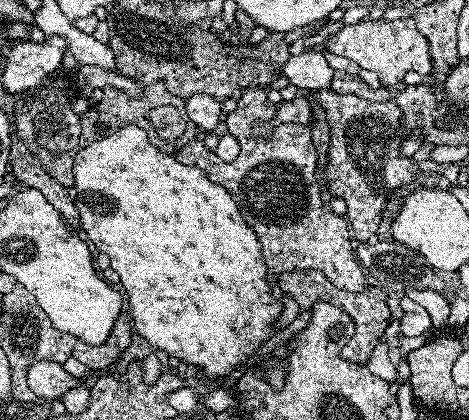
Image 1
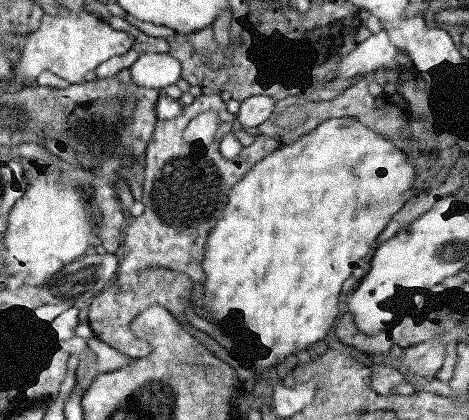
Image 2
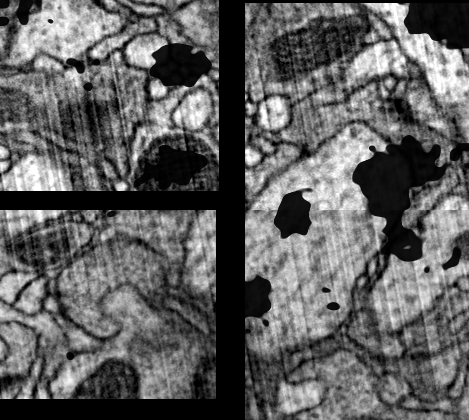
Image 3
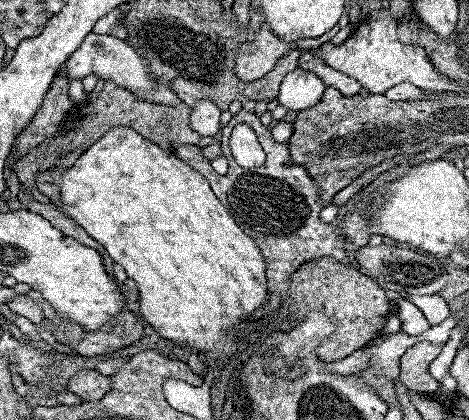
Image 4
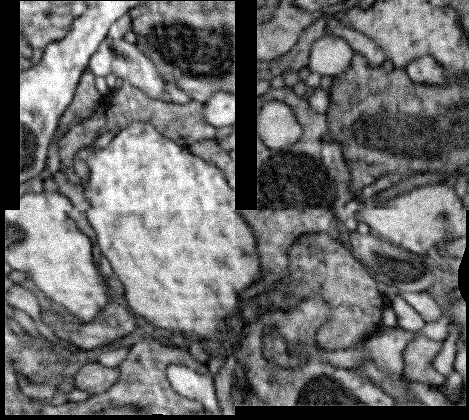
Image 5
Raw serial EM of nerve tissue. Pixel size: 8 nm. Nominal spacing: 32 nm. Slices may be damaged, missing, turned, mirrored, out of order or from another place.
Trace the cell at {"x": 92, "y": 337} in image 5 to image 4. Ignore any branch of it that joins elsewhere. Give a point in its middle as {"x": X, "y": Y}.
{"x": 126, "y": 333}

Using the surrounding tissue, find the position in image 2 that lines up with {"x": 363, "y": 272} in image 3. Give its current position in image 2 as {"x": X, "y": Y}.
{"x": 348, "y": 277}

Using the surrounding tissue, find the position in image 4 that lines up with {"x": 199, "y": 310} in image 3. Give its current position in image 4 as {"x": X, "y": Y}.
{"x": 251, "y": 334}

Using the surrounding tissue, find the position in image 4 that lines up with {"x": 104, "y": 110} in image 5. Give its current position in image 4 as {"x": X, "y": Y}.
{"x": 73, "y": 123}

